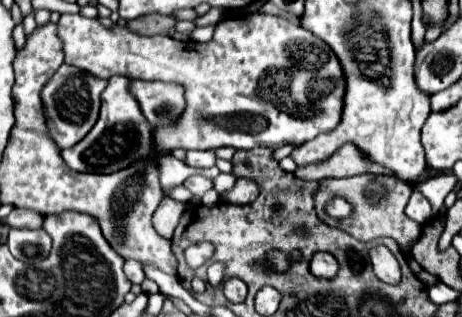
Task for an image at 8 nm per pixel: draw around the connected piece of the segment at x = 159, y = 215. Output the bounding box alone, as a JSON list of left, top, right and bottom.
[153,198,185,238]

